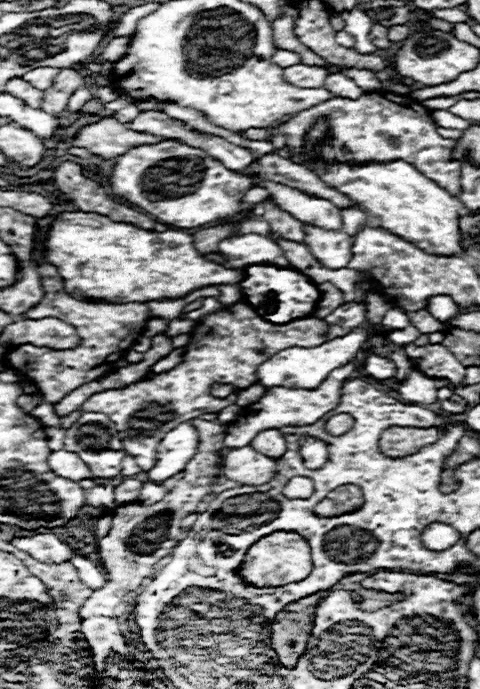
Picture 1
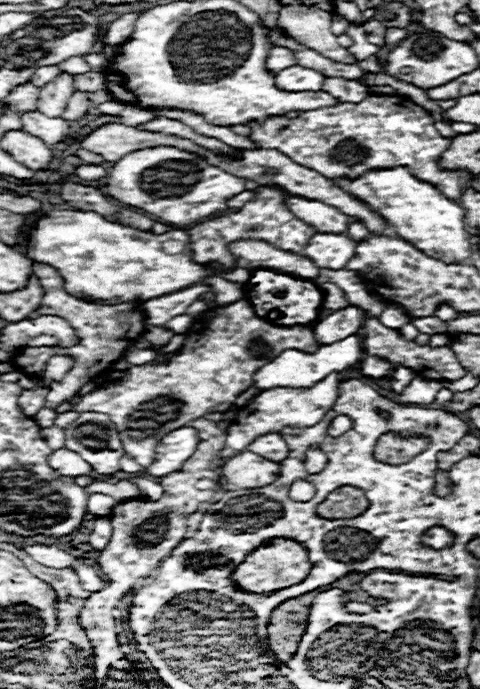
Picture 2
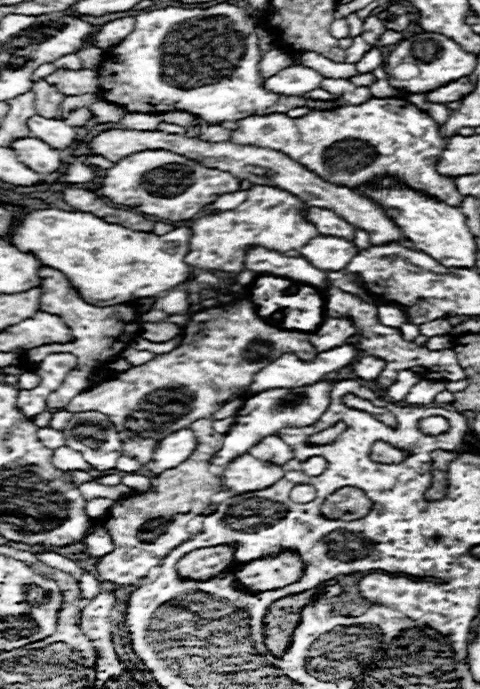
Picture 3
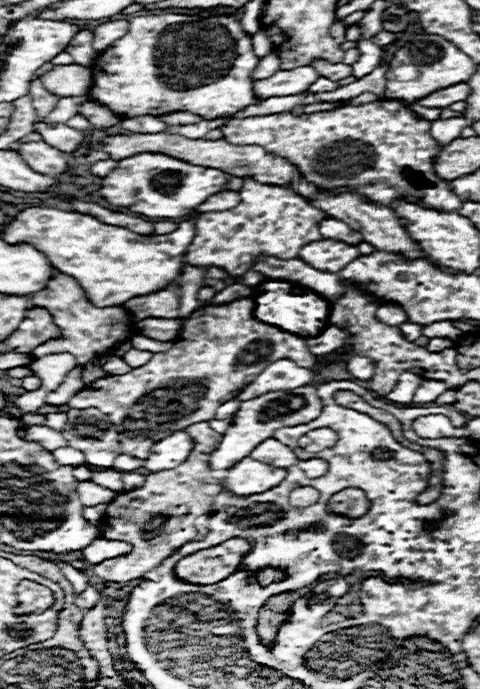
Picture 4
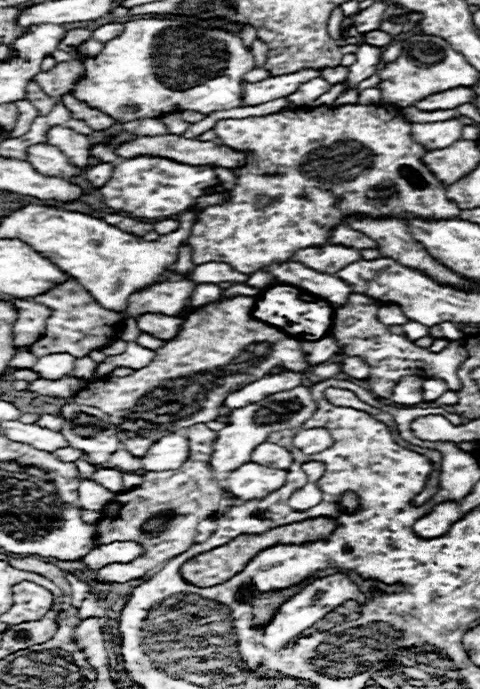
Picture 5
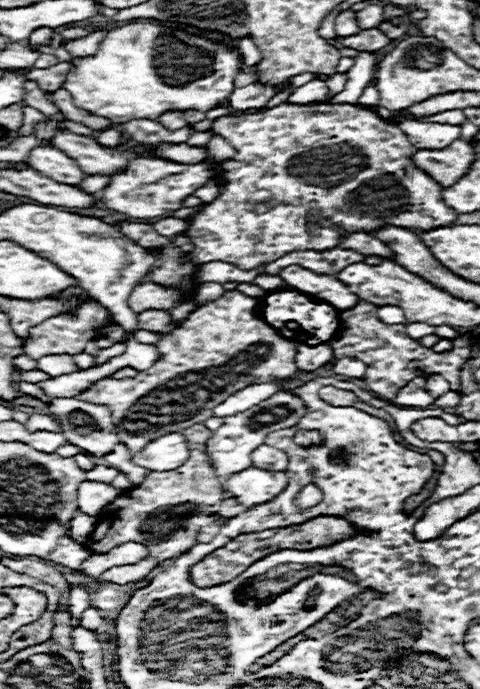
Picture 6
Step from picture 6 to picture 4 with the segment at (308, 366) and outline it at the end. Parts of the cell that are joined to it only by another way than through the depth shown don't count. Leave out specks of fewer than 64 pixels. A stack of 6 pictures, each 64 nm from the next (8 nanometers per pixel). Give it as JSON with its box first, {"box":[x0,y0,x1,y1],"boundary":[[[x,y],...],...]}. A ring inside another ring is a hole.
{"box":[308,324,350,356],"boundary":[[[328,324],[324,328],[324,332],[320,332],[314,338],[308,338],[308,348],[312,348],[312,352],[316,352],[316,356],[326,356],[328,352],[342,348],[348,338],[350,338],[350,334],[346,330],[342,330],[336,324]]]}

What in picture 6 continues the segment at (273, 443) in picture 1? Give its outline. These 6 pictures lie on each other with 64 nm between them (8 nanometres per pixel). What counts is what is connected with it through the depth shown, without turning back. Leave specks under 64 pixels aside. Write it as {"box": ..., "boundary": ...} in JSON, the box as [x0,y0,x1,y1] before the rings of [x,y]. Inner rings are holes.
{"box":[252,444,288,472],"boundary":[[[262,444],[252,452],[252,464],[256,464],[258,468],[272,468],[276,472],[282,472],[288,466],[288,454],[274,446]]]}

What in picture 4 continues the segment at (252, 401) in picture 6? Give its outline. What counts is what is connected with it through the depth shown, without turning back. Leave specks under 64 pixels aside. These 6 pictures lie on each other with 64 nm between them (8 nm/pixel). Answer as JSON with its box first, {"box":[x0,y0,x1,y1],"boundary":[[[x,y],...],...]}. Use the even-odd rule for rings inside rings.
{"box":[236,358,318,400],"boundary":[[[282,358],[282,360],[272,362],[268,368],[264,368],[264,372],[260,372],[254,378],[254,382],[248,384],[236,398],[238,400],[250,400],[250,398],[256,398],[260,394],[274,392],[274,390],[300,388],[306,384],[312,384],[316,376],[318,376],[318,370],[302,368],[296,362]]]}

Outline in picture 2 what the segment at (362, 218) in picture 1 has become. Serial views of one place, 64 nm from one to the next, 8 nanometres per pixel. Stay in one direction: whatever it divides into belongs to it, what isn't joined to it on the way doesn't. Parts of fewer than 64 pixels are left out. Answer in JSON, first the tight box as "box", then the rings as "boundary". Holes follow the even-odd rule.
{"box":[348,218,368,242],"boundary":[[[348,218],[348,236],[352,236],[356,242],[360,242],[364,236],[368,236],[368,228],[362,222]]]}

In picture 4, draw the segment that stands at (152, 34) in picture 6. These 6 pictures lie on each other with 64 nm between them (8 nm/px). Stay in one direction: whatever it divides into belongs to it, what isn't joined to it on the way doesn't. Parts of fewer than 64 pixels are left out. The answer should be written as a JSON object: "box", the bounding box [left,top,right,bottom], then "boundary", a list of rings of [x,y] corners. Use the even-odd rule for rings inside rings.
{"box":[88,8,262,120],"boundary":[[[224,8],[208,16],[158,12],[130,20],[128,34],[110,44],[92,66],[94,84],[88,92],[92,102],[104,104],[120,116],[160,116],[168,112],[192,112],[204,120],[230,118],[236,112],[262,102],[252,90],[252,72],[258,56],[252,50],[252,36],[242,30],[236,12]]]}

